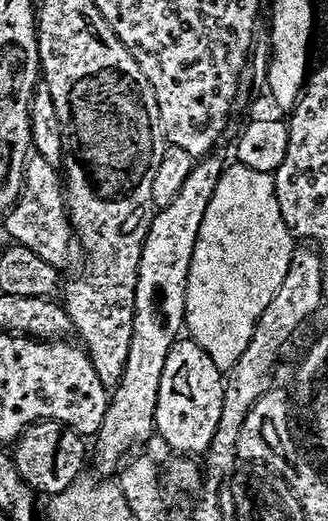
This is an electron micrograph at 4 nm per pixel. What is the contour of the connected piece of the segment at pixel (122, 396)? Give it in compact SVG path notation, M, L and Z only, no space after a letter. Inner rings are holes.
M212 153L200 158L192 166L189 177L185 177L181 189L177 189L177 197L173 197L169 205L158 208L151 218L137 269L135 316L131 322L133 341L129 341L129 354L121 381L110 392L107 412L97 432L99 459L107 467L113 466L130 447L139 447L150 435L156 434L157 389L161 389L165 357L169 357L171 346L185 327L187 278L197 233L201 229L205 209L209 209L213 189L217 189L219 176L225 170L225 163L217 156Z

